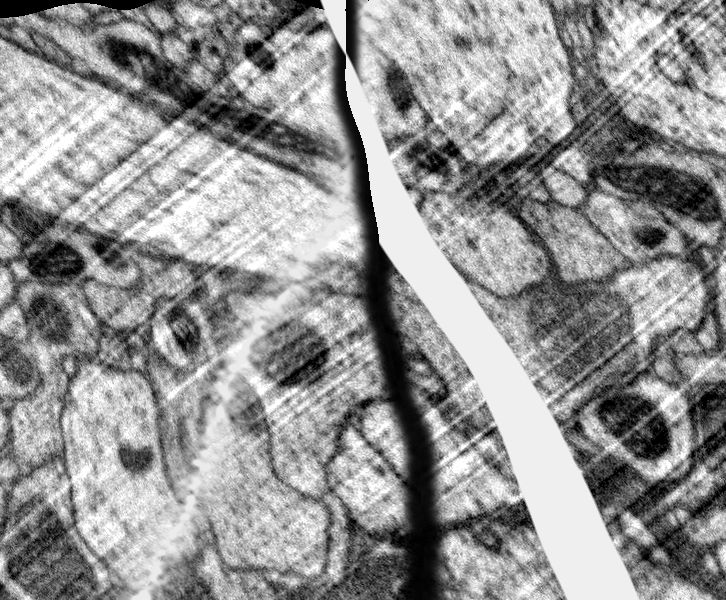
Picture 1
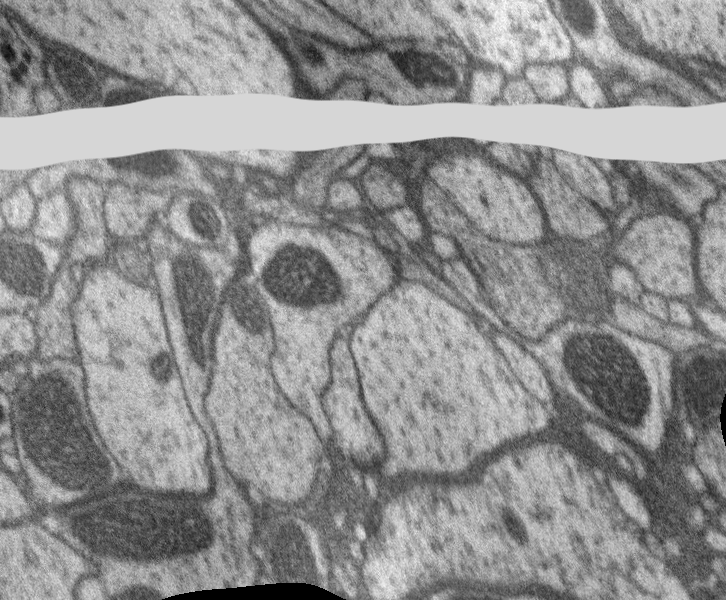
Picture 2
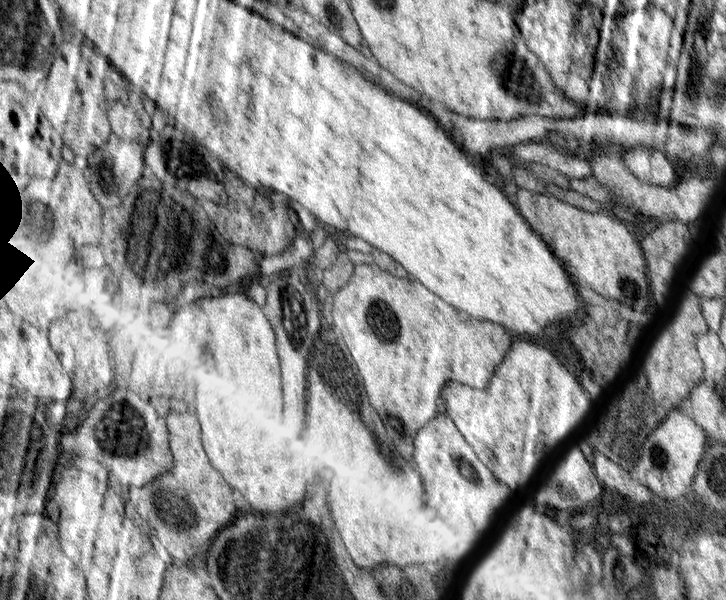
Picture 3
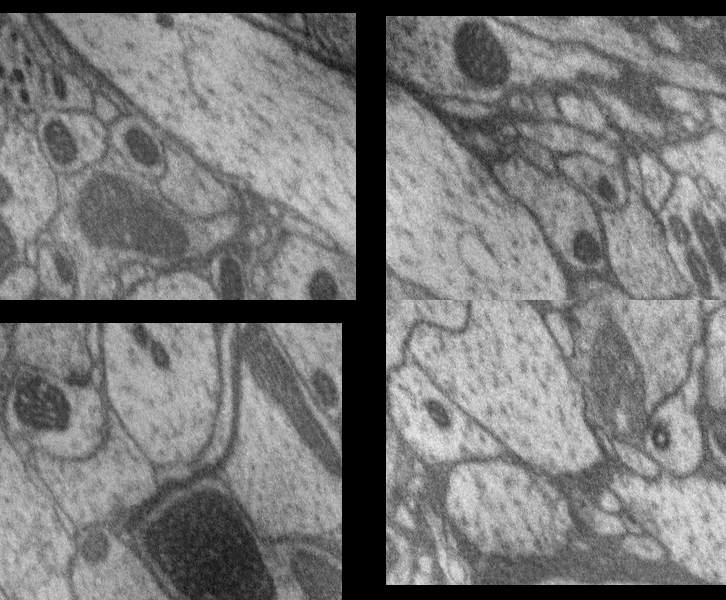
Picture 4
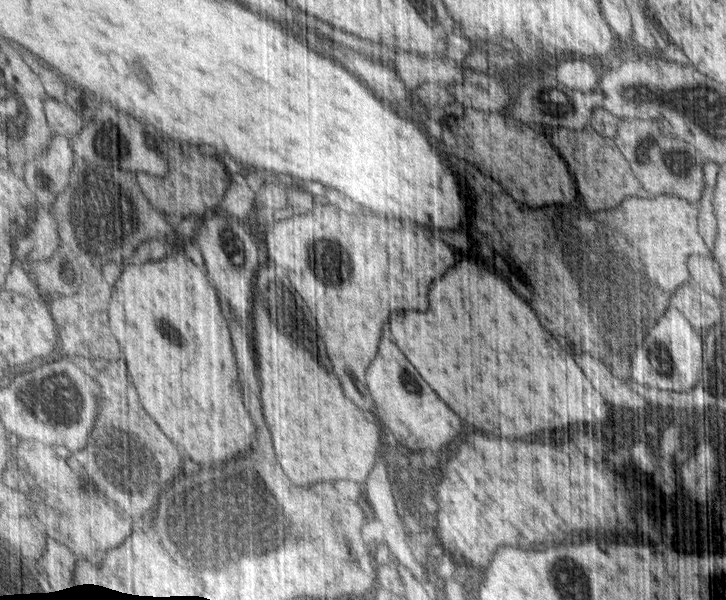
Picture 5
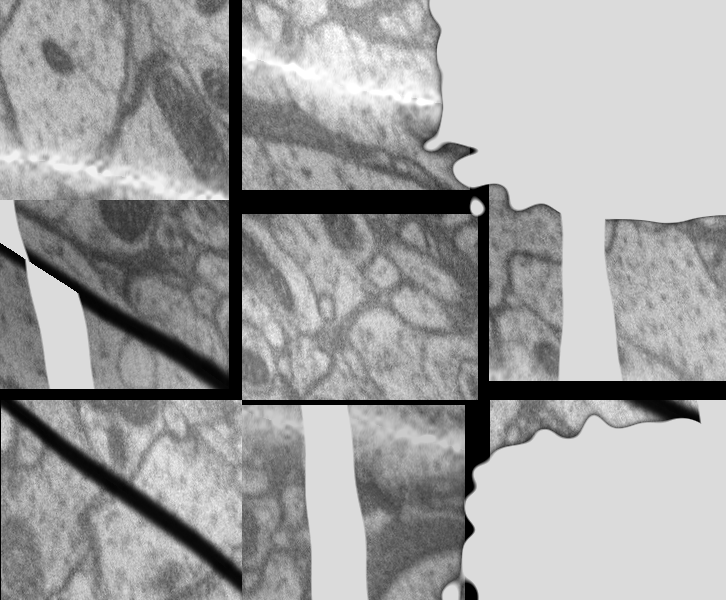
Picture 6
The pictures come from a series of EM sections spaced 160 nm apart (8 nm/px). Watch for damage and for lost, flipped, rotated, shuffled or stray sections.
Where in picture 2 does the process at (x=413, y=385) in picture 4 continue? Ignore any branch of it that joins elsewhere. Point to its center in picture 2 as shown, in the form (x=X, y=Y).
(x=353, y=431)

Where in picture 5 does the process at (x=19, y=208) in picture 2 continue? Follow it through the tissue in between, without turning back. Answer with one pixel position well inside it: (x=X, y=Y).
(x=49, y=175)

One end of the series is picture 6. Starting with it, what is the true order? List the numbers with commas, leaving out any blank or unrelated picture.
6, 4, 3, 5, 1, 2

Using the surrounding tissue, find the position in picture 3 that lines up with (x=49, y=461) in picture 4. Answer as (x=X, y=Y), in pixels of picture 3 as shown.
(x=128, y=475)

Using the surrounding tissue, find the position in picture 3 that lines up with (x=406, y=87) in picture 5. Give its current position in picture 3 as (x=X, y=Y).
(x=492, y=170)

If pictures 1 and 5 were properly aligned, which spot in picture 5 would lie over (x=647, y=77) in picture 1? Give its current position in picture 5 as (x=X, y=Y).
(x=688, y=1)

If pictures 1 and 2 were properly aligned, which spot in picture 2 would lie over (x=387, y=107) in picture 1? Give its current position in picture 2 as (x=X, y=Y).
(x=397, y=5)

